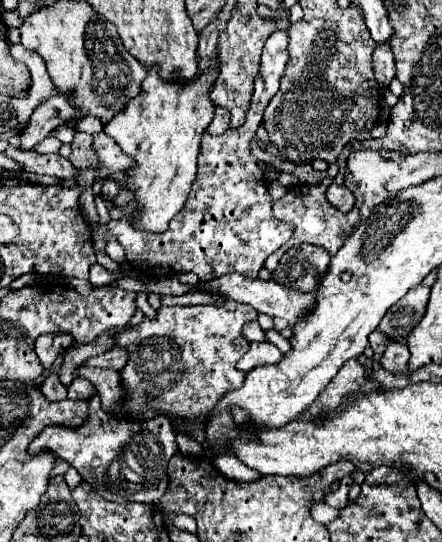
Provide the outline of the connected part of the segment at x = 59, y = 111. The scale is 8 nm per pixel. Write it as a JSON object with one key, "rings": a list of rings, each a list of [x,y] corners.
{"rings":[[[57,94],[43,102],[31,114],[25,130],[21,130],[21,150],[33,150],[45,136],[49,136],[59,124],[65,124],[71,117],[82,117],[80,110],[69,106],[63,94]]]}

